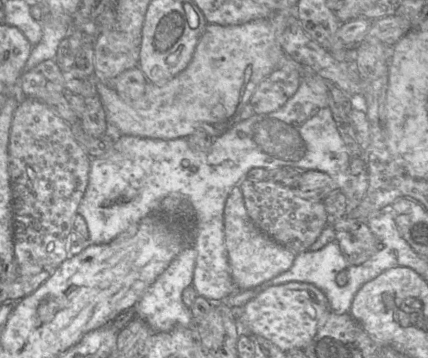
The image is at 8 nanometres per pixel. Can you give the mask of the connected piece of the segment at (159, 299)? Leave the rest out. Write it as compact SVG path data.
M315 73L301 78L296 93L278 110L268 114L254 114L246 120L240 120L220 137L214 139L208 152L193 151L187 138L153 139L132 135L120 135L110 152L90 160L88 185L81 199L77 214L81 215L88 229L88 244L106 244L117 238L133 225L153 213L159 212L159 203L172 193L189 198L194 219L191 220L192 244L186 246L171 261L165 271L144 292L134 308L136 316L143 319L154 332L169 332L175 327L193 327L193 319L188 308L182 302L182 292L193 285L198 295L210 302L224 302L237 291L231 272L225 245L224 208L226 200L235 186L243 181L253 168L273 170L280 167L292 167L298 170L319 170L327 173L344 194L349 180L350 155L338 131L327 101L324 80Z

